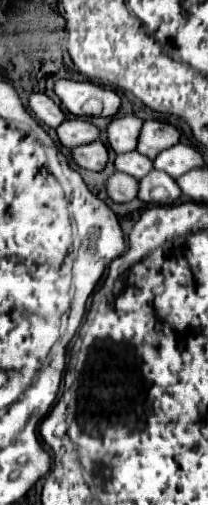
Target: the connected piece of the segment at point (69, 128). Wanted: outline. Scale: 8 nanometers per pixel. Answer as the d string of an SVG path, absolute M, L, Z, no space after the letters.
M69 118L69 120L65 120L57 128L57 136L59 136L59 140L61 140L63 146L75 148L75 146L91 144L93 140L99 140L101 138L101 130L95 124L87 122L87 120Z

